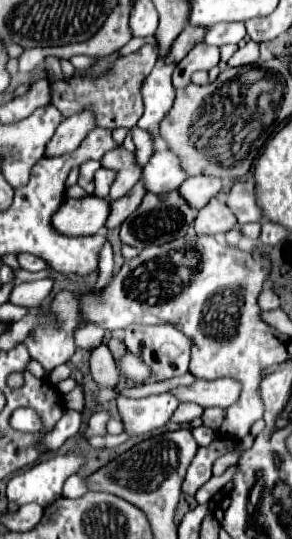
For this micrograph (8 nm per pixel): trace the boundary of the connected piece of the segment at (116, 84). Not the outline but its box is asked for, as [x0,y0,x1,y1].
[51,44,157,128]

